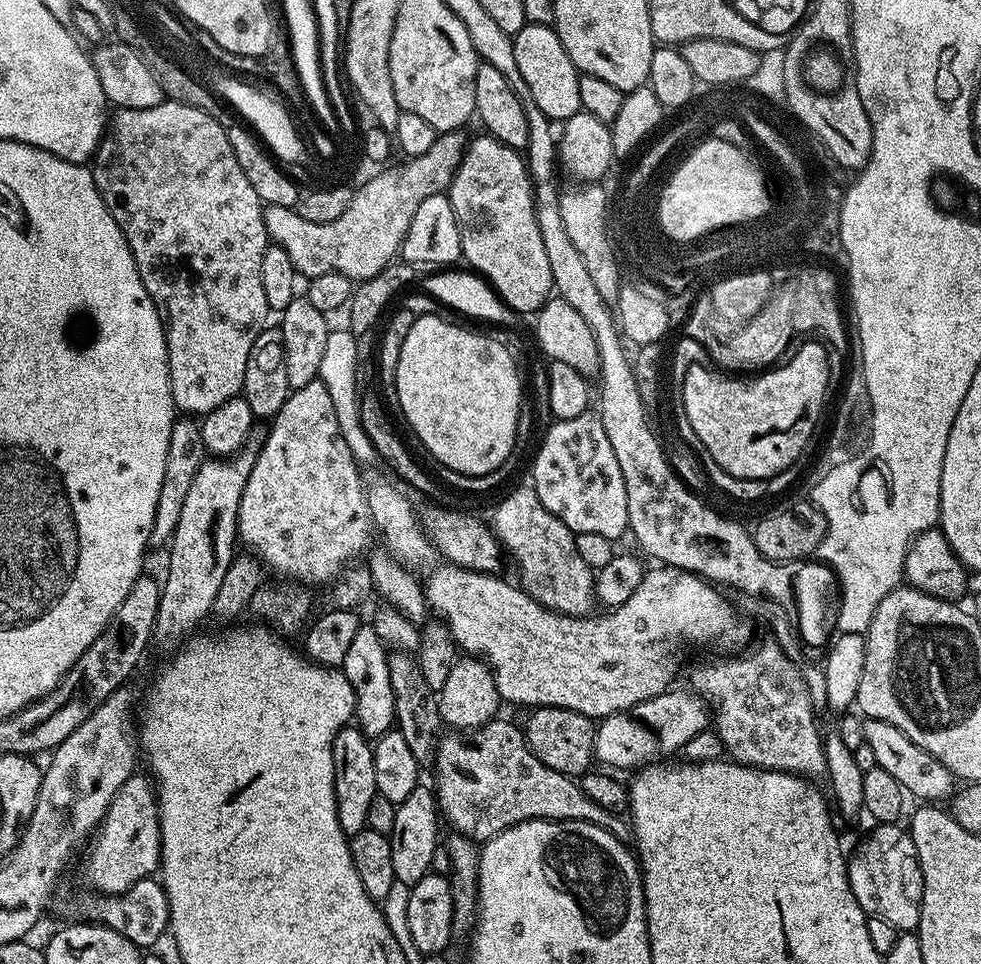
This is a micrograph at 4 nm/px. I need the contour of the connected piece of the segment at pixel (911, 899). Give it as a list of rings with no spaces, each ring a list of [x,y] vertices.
[[[899,823],[879,824],[847,861],[848,881],[867,915],[881,917],[899,931],[917,929],[921,918],[924,879],[911,833]]]

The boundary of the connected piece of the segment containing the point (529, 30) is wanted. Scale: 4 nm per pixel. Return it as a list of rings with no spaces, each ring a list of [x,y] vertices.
[[[527,24],[512,37],[512,42],[517,70],[522,74],[526,85],[530,86],[531,96],[534,97],[534,102],[538,102],[538,110],[542,110],[542,114],[546,114],[546,118],[553,122],[563,122],[575,112],[581,111],[578,98],[581,73],[574,66],[570,54],[566,54],[555,27]]]

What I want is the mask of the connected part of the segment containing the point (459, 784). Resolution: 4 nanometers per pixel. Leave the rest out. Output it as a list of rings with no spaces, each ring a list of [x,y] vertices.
[[[503,718],[480,728],[452,730],[441,735],[435,768],[434,791],[441,817],[447,823],[449,820],[459,835],[474,841],[487,842],[523,820],[588,820],[622,841],[632,840],[631,823],[623,815],[602,810],[598,802],[590,802],[582,794],[573,777],[547,768],[528,748],[523,731]]]

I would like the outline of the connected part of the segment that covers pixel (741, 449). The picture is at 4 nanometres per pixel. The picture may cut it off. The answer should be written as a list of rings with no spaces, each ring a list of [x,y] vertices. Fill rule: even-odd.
[[[815,346],[804,348],[803,353],[793,351],[791,356],[786,364],[781,363],[751,378],[733,378],[702,365],[690,366],[685,374],[682,398],[686,406],[686,418],[690,418],[692,436],[702,438],[702,446],[710,450],[714,462],[718,462],[722,470],[738,477],[739,480],[767,482],[772,476],[797,463],[812,436],[812,431],[816,428],[816,423],[820,420],[824,395],[830,387],[828,373],[825,371],[827,361],[822,359],[820,350]]]

